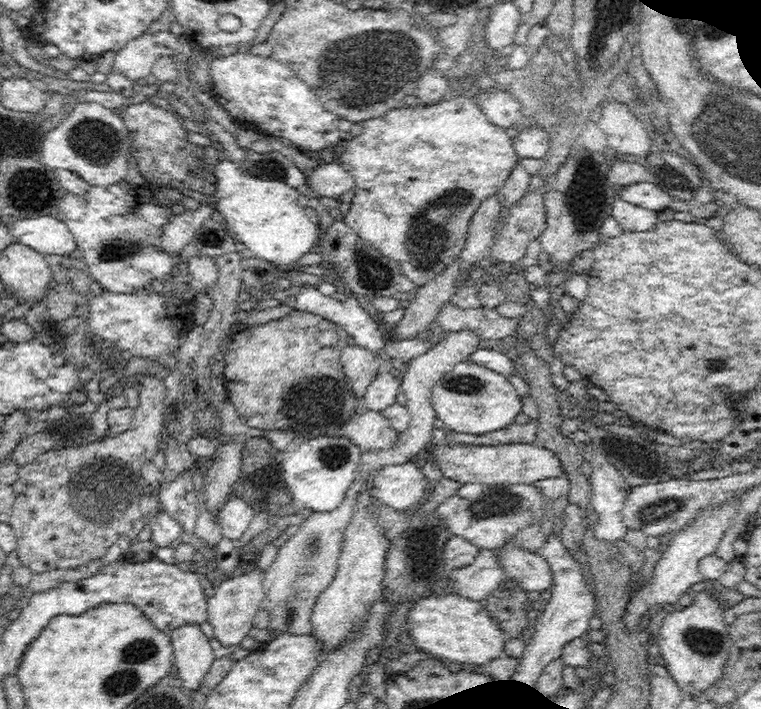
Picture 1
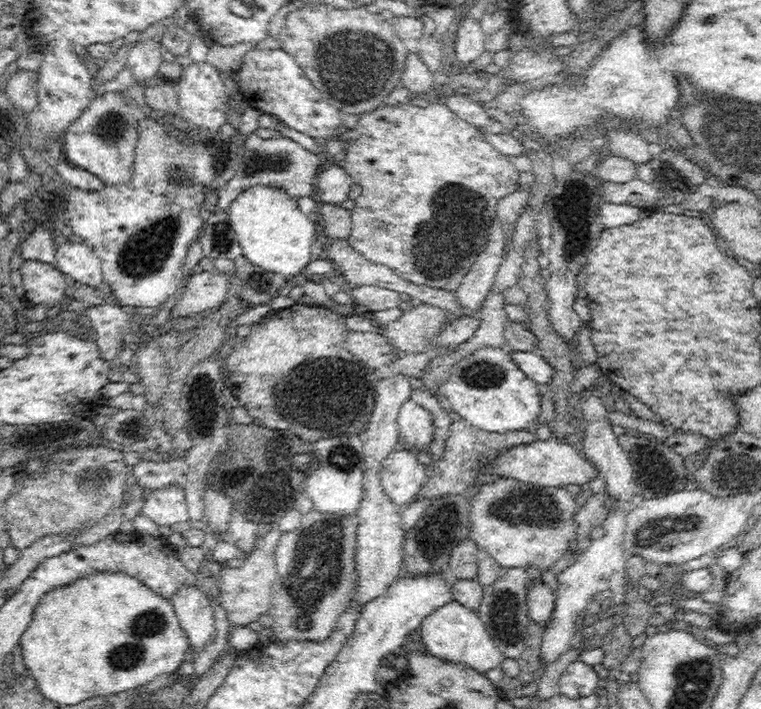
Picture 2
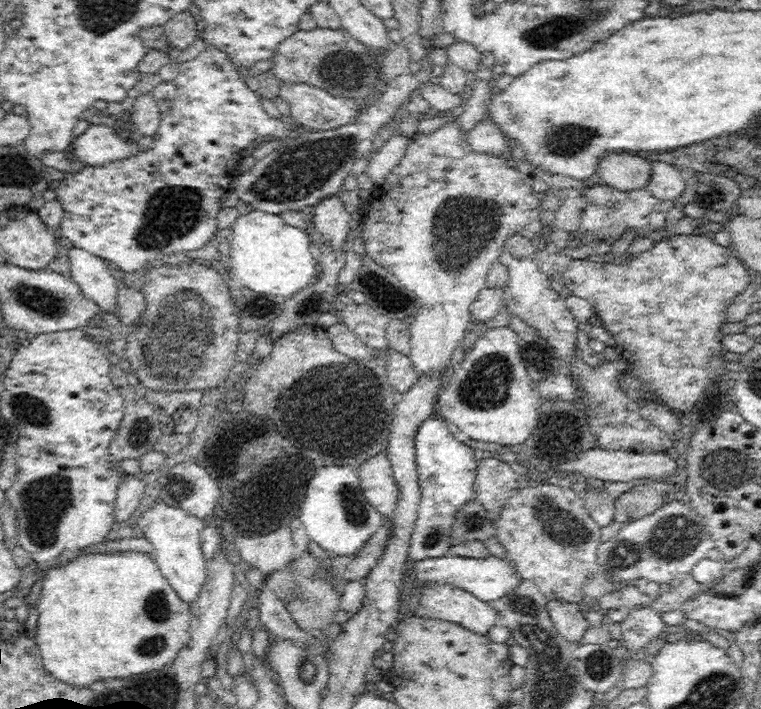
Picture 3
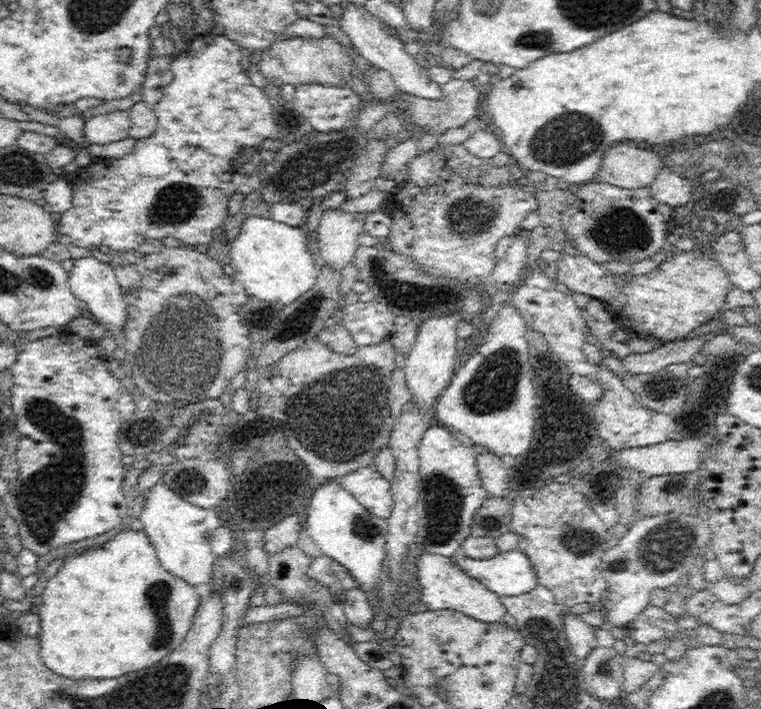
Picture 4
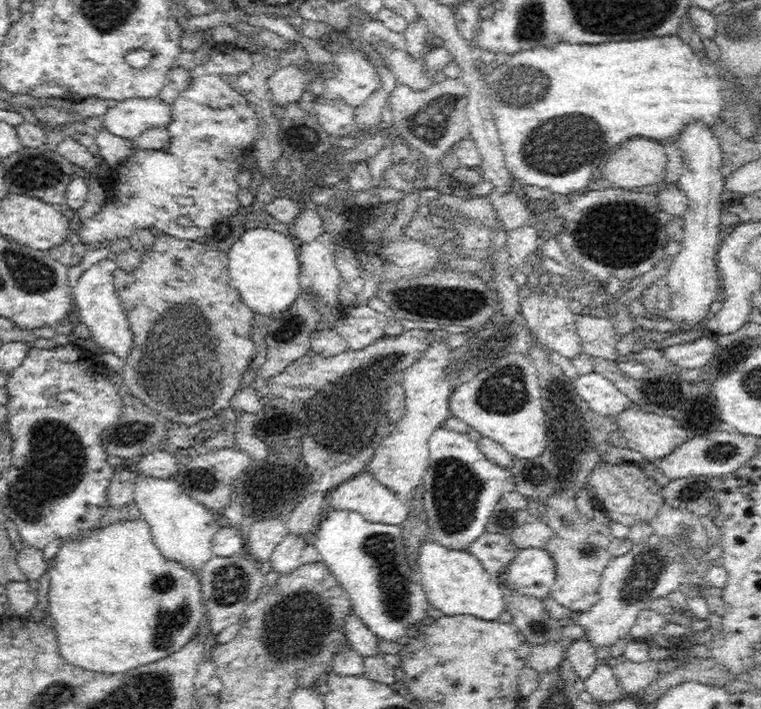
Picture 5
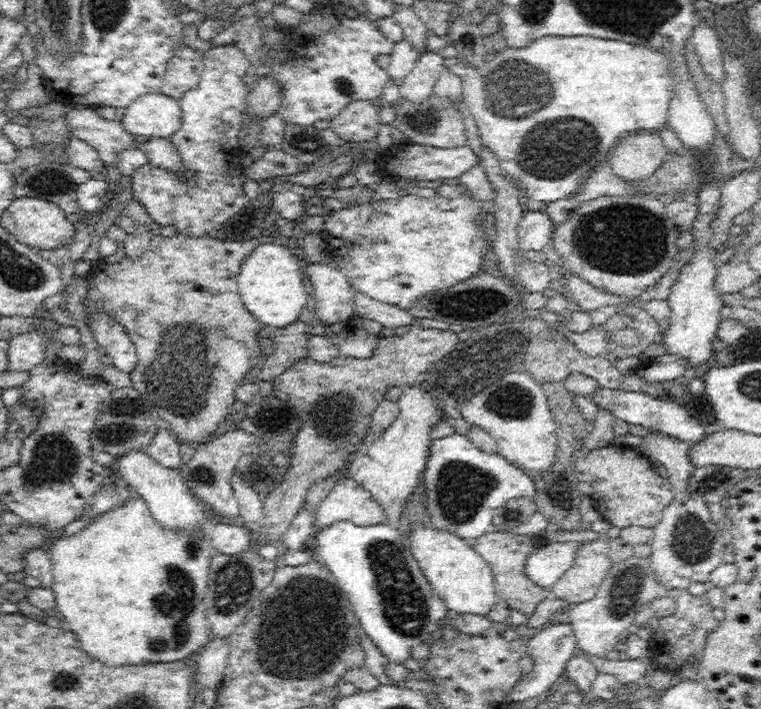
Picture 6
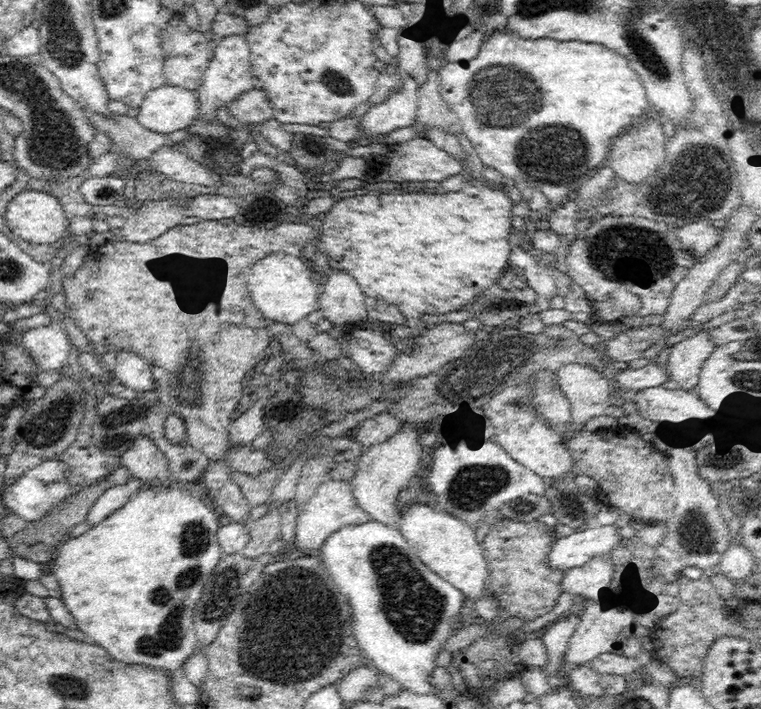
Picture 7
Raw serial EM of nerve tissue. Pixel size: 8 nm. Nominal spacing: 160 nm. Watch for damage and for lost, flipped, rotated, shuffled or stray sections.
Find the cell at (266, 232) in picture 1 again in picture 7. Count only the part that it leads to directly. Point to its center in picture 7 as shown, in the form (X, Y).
(282, 283)

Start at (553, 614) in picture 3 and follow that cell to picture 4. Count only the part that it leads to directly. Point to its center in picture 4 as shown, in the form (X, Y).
(581, 637)

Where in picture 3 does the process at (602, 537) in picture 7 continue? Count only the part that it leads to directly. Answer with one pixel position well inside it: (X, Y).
(490, 578)

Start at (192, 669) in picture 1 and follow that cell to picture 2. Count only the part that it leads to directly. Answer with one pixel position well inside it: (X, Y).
(192, 604)

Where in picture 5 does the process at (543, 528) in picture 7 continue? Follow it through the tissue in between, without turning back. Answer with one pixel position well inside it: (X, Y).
(496, 551)

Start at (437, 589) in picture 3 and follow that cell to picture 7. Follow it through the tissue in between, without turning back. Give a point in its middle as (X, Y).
(447, 544)

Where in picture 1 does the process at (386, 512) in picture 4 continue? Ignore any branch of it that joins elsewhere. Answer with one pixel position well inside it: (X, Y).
(403, 486)

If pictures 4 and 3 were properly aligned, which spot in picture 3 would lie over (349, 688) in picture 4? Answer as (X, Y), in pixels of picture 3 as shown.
(346, 700)

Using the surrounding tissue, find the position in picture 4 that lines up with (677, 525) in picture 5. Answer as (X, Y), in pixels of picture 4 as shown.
(676, 520)

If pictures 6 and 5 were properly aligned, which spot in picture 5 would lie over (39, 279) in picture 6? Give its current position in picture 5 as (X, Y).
(39, 276)

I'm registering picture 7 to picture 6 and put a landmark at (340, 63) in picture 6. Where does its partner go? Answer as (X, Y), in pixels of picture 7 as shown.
(334, 63)

